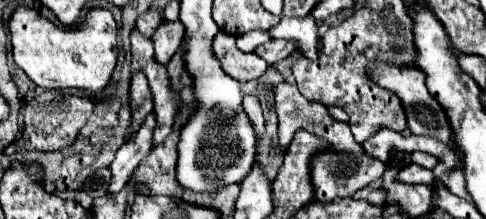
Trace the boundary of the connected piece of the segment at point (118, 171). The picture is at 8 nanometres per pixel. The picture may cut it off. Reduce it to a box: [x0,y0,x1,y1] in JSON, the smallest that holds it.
[107,114,155,196]

